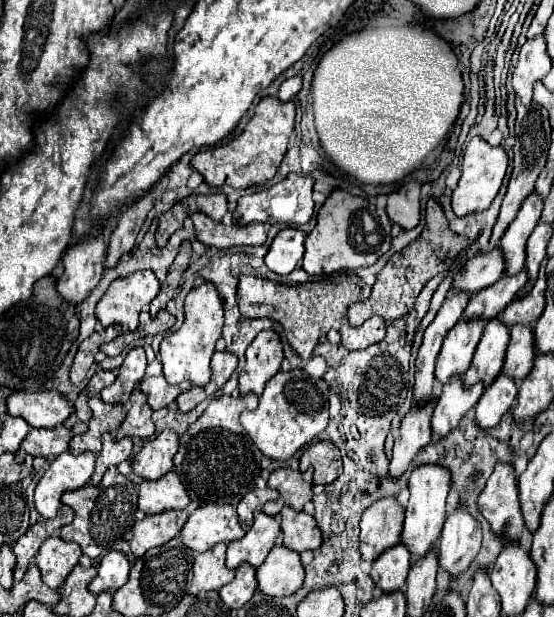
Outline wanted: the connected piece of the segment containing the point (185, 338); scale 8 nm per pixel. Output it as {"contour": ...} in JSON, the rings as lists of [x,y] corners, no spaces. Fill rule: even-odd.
{"contour":[[[211,282],[201,284],[199,288],[193,288],[185,298],[185,322],[179,330],[171,332],[161,340],[161,362],[163,362],[163,374],[167,382],[179,384],[183,380],[191,380],[193,384],[207,384],[211,378],[209,360],[215,352],[215,342],[221,336],[223,328],[223,302]]]}

